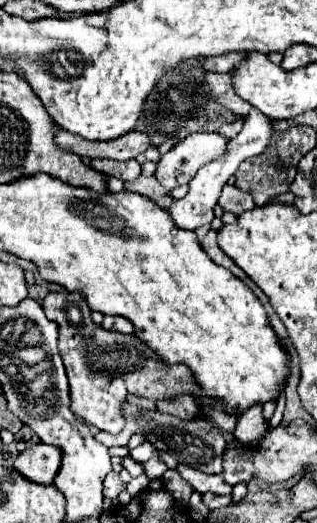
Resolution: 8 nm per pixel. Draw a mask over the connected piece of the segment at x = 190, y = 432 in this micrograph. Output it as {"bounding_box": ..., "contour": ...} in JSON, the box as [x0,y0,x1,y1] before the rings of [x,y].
{"bounding_box":[95,404,225,474],"contour":[[[129,404],[123,408],[125,410],[125,428],[121,434],[113,436],[105,431],[100,431],[95,434],[97,442],[103,442],[107,448],[111,446],[127,446],[131,434],[141,432],[147,440],[151,440],[157,450],[169,450],[179,462],[193,466],[205,474],[221,474],[223,470],[223,450],[225,450],[225,438],[221,434],[221,430],[217,426],[213,426],[211,420],[205,418],[197,418],[191,422],[181,422],[179,418],[173,418],[169,414],[161,414],[161,412],[145,412],[139,410],[137,406]]]}

